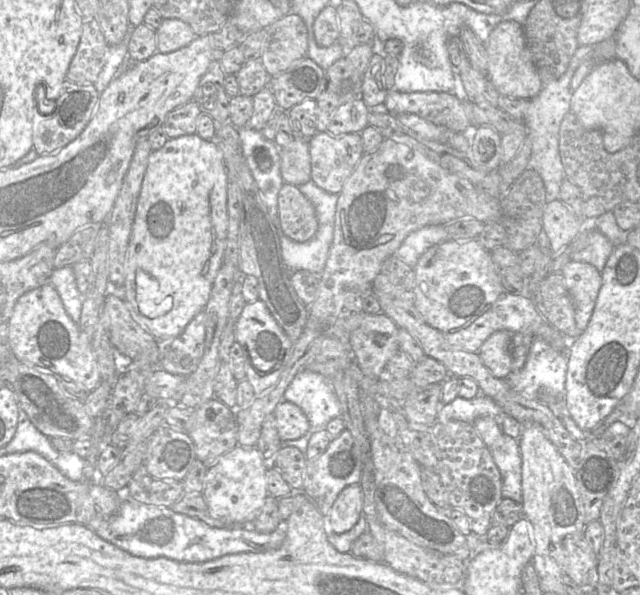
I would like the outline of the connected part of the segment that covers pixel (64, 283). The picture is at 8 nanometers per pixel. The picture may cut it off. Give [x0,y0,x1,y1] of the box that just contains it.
[49,266,83,324]

